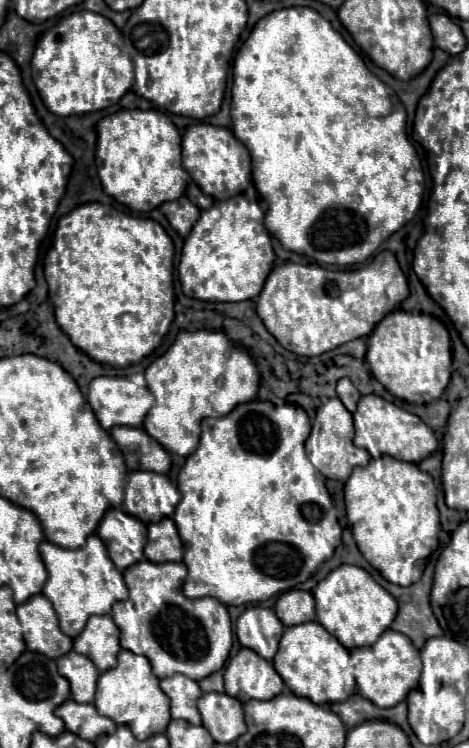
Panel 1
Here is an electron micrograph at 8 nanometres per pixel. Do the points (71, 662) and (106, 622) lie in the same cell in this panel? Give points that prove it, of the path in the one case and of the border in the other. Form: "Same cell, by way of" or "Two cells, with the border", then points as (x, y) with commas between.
Two cells, with the border (73, 649), (75, 652), (83, 654), (83, 656), (87, 656), (87, 658), (91, 660), (93, 664), (95, 664), (97, 670), (99, 670), (100, 673)

